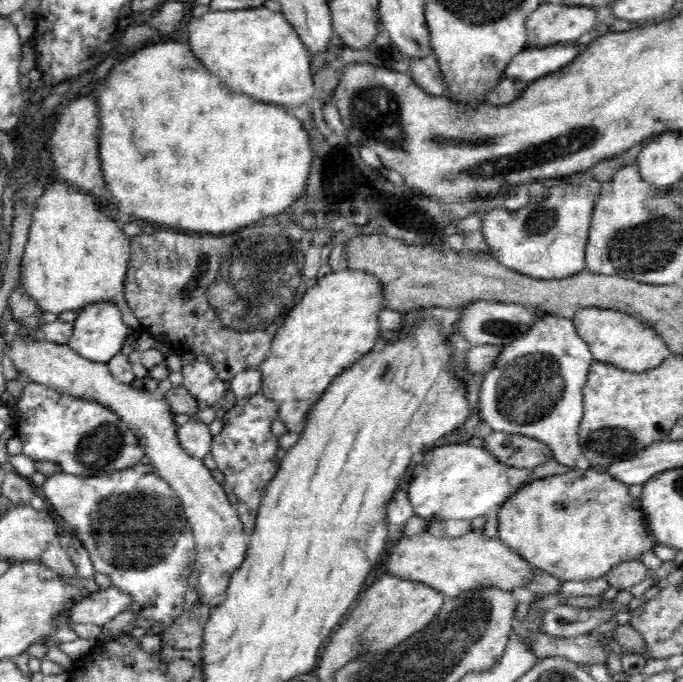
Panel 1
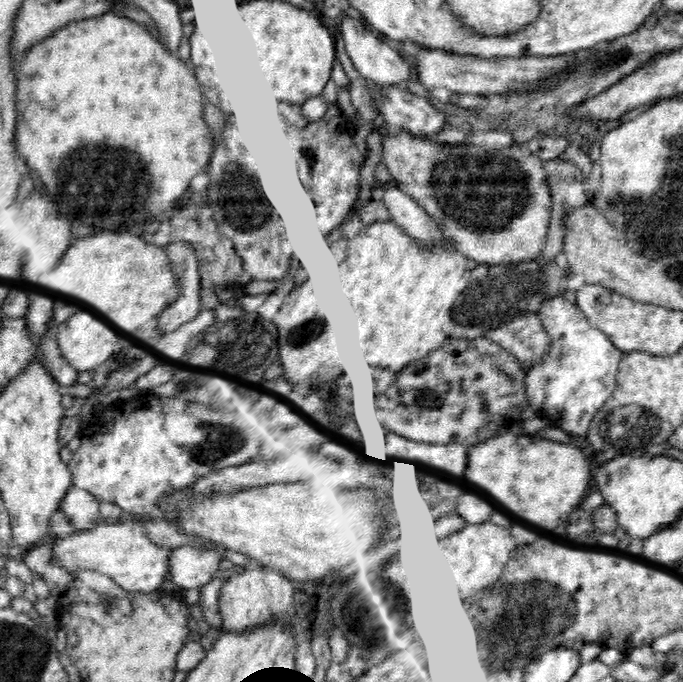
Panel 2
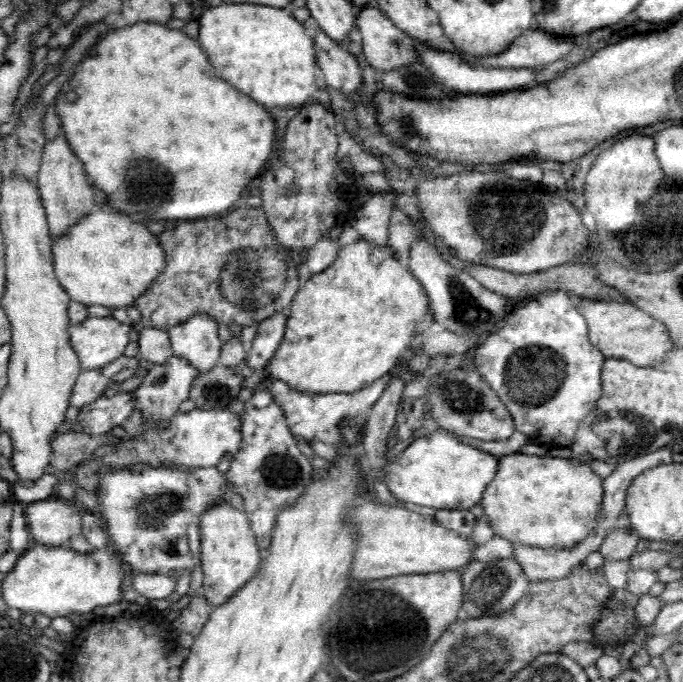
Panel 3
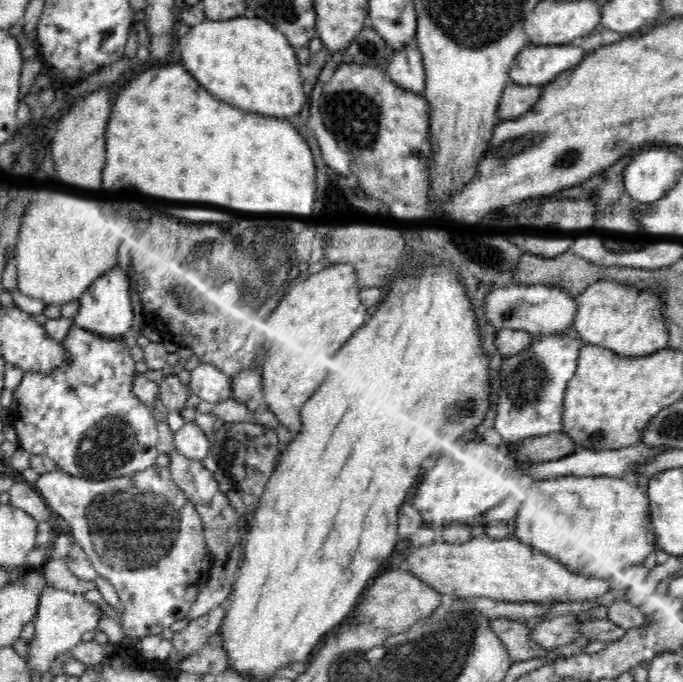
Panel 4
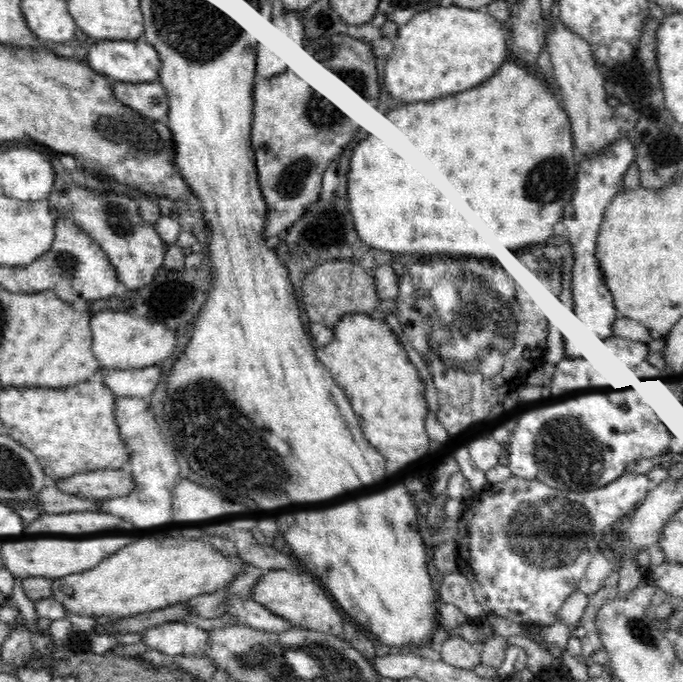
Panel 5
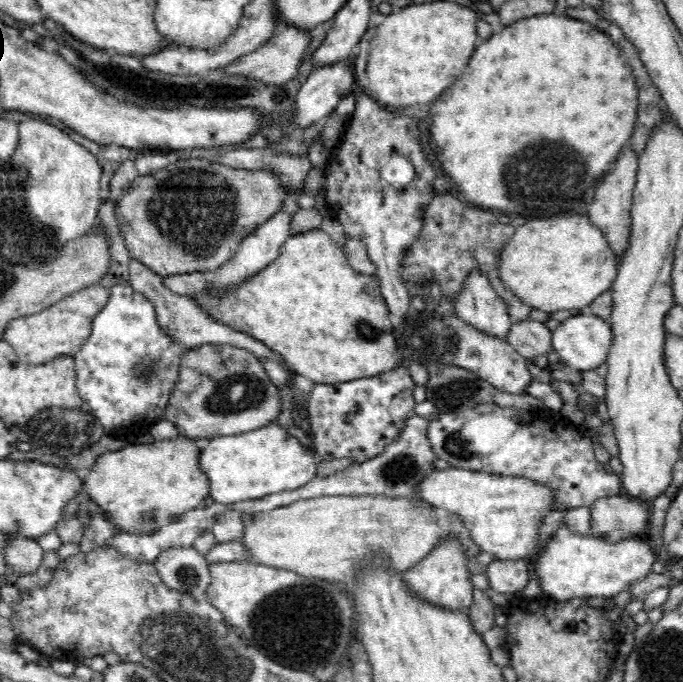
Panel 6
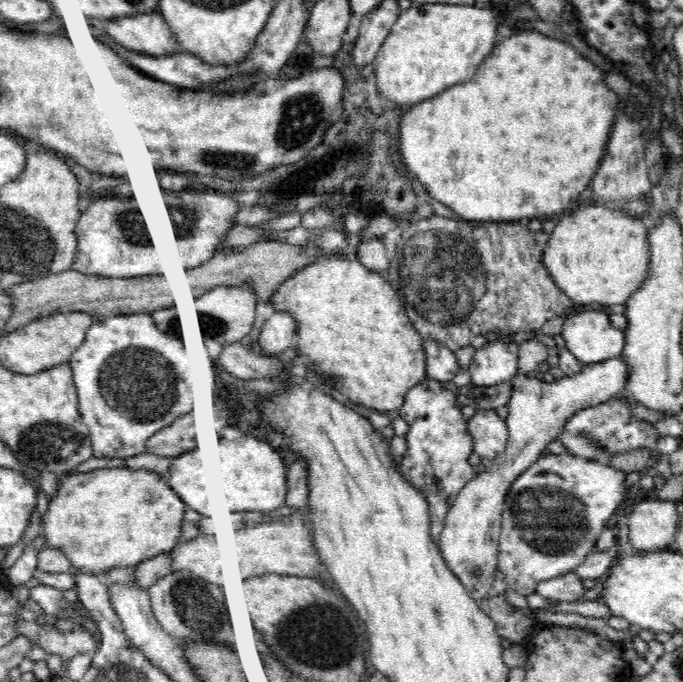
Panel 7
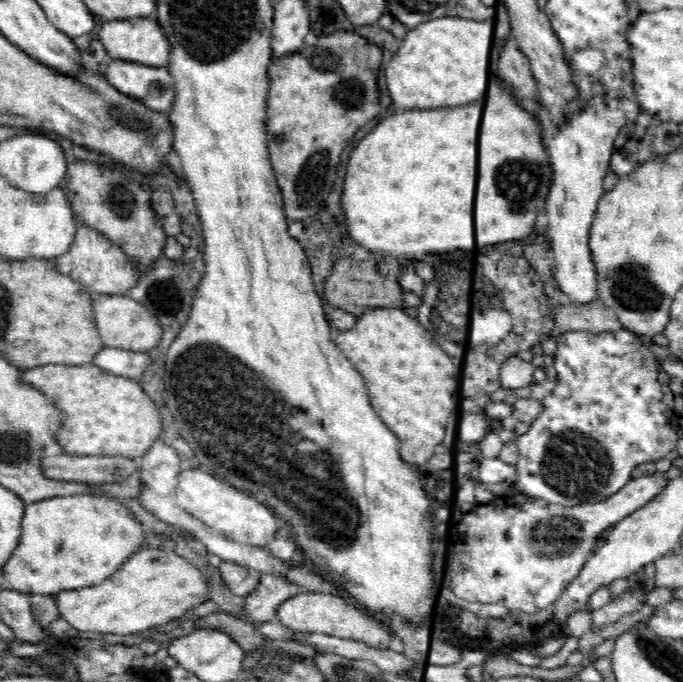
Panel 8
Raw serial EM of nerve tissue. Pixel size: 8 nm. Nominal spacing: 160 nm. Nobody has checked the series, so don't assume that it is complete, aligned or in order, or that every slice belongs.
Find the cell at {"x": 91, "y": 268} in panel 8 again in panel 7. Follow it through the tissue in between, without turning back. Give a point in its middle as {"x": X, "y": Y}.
{"x": 23, "y": 232}

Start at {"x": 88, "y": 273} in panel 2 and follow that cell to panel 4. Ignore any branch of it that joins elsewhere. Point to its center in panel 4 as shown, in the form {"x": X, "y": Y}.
{"x": 66, "y": 239}

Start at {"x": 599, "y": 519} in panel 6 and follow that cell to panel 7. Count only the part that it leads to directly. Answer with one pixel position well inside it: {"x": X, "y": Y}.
{"x": 653, "y": 525}

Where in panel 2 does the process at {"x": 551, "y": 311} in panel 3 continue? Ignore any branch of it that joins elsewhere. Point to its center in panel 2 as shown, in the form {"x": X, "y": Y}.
{"x": 579, "y": 374}

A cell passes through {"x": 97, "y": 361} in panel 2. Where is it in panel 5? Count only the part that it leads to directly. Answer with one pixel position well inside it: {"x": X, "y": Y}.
{"x": 597, "y": 180}

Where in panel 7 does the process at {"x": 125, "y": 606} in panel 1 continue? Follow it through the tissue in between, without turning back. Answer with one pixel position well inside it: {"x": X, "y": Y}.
{"x": 568, "y": 588}

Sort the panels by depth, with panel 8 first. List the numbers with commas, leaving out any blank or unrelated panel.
8, 5, 4, 1, 7, 3, 6, 2

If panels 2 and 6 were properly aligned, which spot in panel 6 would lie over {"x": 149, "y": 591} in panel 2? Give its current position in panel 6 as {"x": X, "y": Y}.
{"x": 533, "y": 593}

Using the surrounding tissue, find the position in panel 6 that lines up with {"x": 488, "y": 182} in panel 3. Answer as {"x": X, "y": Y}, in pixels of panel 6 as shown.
{"x": 194, "y": 182}

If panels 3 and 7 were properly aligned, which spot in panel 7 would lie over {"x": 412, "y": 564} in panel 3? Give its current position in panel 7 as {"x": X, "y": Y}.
{"x": 277, "y": 562}

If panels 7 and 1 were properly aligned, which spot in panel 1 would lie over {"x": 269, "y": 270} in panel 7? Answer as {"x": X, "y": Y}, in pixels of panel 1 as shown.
{"x": 417, "y": 271}

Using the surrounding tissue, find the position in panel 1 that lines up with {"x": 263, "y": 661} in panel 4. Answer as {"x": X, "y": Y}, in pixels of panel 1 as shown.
{"x": 259, "y": 662}

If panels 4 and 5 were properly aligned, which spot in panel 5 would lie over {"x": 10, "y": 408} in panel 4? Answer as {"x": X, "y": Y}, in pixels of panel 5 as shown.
{"x": 680, "y": 391}

